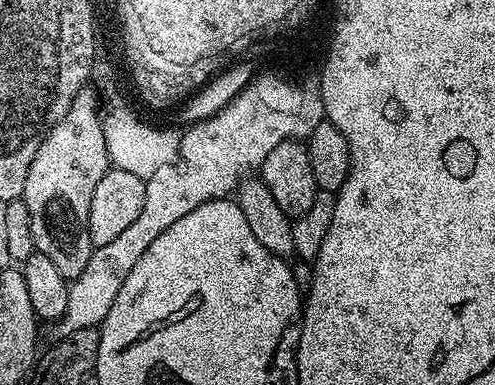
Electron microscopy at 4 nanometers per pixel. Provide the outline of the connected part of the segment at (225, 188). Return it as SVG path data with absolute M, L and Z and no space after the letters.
M274 74L254 76L218 114L187 125L181 131L177 160L164 164L164 168L156 168L156 172L146 179L144 208L140 208L140 216L136 216L136 221L124 228L116 240L91 249L88 268L69 283L68 308L64 308L56 323L59 335L71 334L80 328L101 327L124 280L128 280L128 272L136 268L136 260L148 252L160 232L172 228L180 216L188 216L188 212L200 208L200 204L230 198L243 179L261 167L264 156L268 156L276 144L309 139L316 124L324 121L326 109L322 107L321 93L314 91L313 94Z

